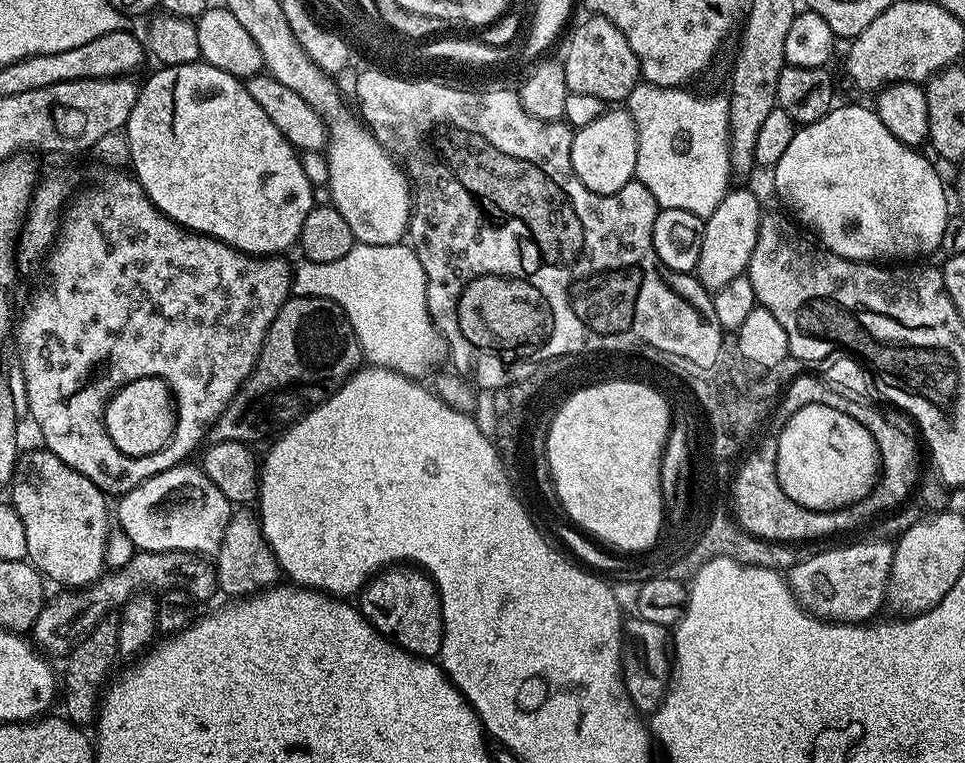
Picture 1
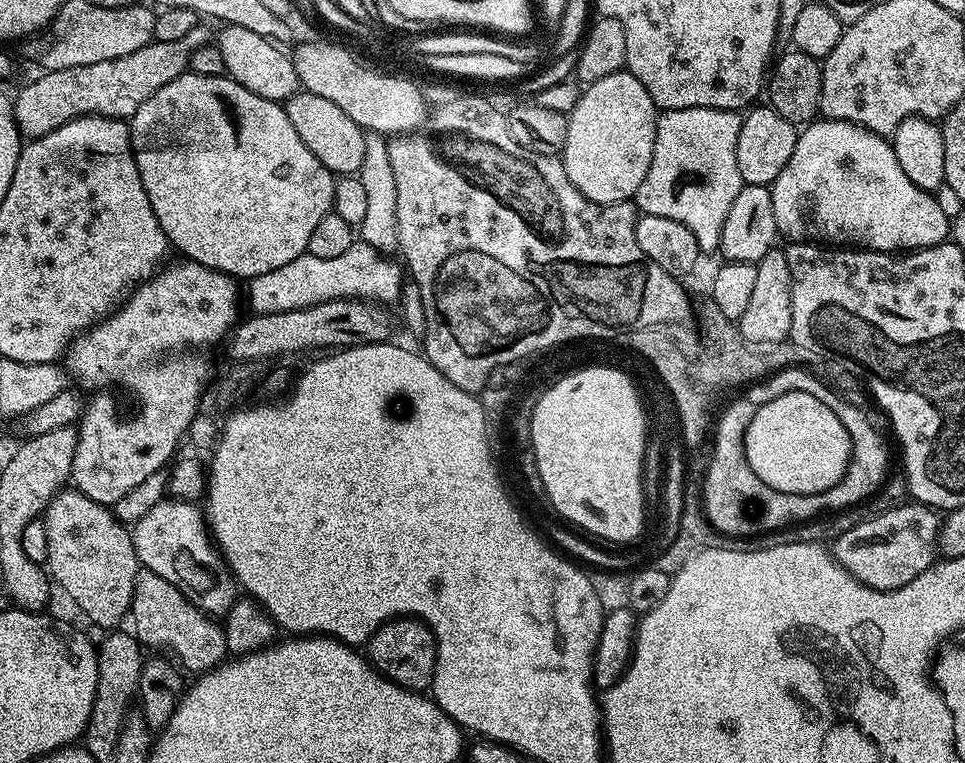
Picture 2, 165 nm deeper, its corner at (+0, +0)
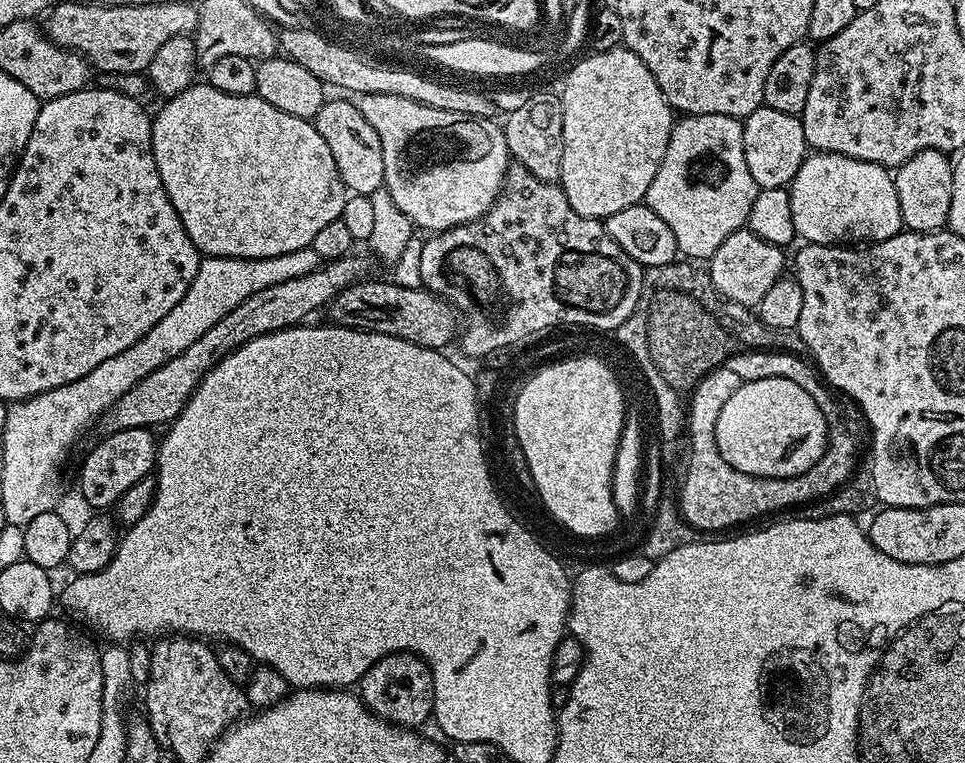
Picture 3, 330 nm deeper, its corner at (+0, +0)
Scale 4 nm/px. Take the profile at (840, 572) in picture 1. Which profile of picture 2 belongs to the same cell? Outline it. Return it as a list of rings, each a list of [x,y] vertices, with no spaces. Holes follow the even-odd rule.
[[[909,502],[854,526],[854,530],[846,530],[846,534],[834,541],[830,551],[858,582],[874,590],[898,590],[936,563],[941,523],[937,509]]]

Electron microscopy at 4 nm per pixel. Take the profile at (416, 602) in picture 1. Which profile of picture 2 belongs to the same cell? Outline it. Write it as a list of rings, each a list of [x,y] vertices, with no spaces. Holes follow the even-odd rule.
[[[397,618],[372,635],[366,645],[366,656],[379,675],[411,692],[423,693],[436,676],[436,649],[436,635],[423,620]]]

